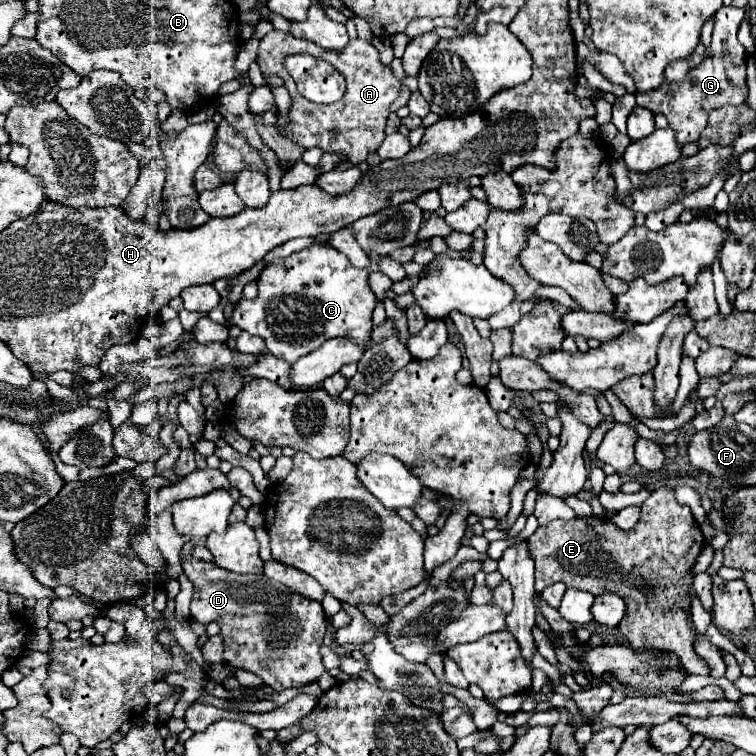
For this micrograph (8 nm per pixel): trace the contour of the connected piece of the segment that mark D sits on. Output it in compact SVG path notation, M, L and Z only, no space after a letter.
M193 555L181 557L181 565L185 575L193 581L195 593L191 601L191 617L203 625L217 621L223 631L223 643L225 643L225 663L233 667L247 669L255 675L259 675L265 685L273 687L275 691L281 691L285 687L301 687L307 681L317 679L325 667L321 663L319 647L325 637L325 611L321 603L305 599L287 587L281 587L281 583L273 583L273 579L265 579L265 575L229 575L229 571L201 561Z

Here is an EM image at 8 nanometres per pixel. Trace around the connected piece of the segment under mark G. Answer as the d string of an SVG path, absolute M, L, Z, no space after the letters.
M723 5L715 13L715 25L713 25L713 41L711 47L705 53L705 59L693 73L689 73L681 83L663 83L653 93L637 93L637 105L657 113L661 111L669 127L677 131L677 139L681 145L689 141L697 141L701 131L707 125L709 113L723 105L737 105L745 103L747 99L747 81L745 81L745 49L737 41L739 25L745 17L743 9L737 9L733 5Z

